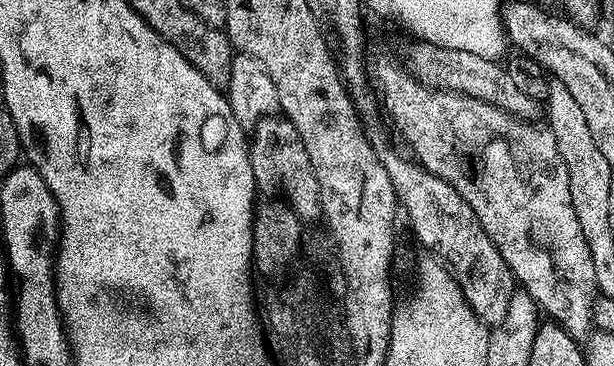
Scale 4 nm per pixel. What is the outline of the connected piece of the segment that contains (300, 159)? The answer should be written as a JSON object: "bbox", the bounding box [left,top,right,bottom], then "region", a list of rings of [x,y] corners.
{"bbox":[250,115,321,223],"region":[[[283,115],[262,117],[254,126],[256,138],[250,141],[252,166],[257,190],[264,195],[272,195],[275,189],[281,189],[283,200],[305,223],[311,223],[321,216],[320,188],[318,175],[314,175],[314,166],[310,164],[310,155],[306,155],[306,143],[298,135],[298,127]]]}

